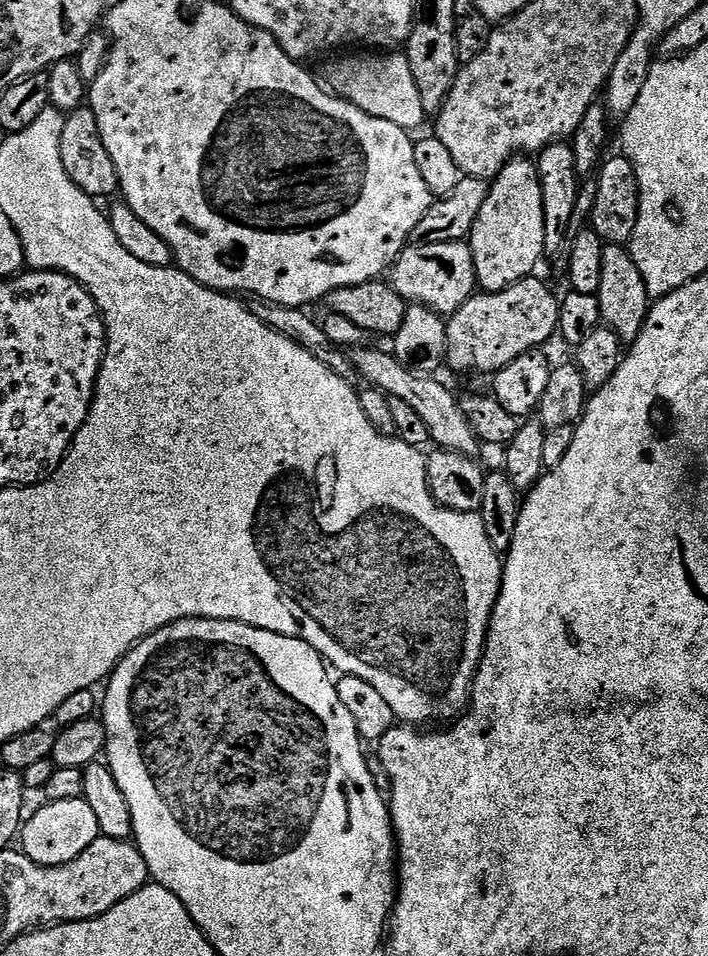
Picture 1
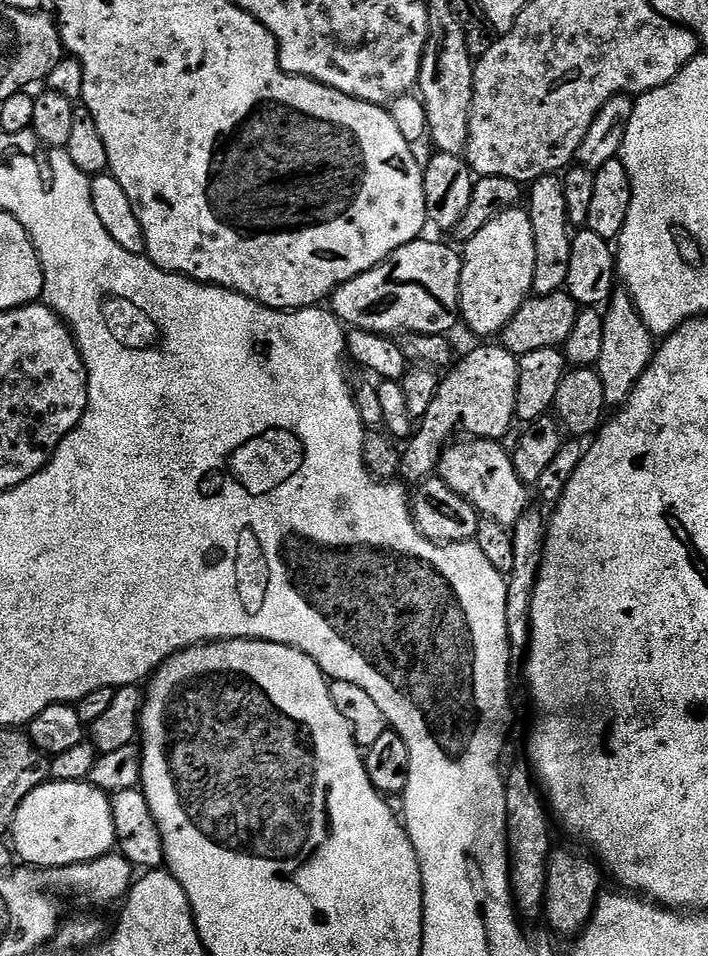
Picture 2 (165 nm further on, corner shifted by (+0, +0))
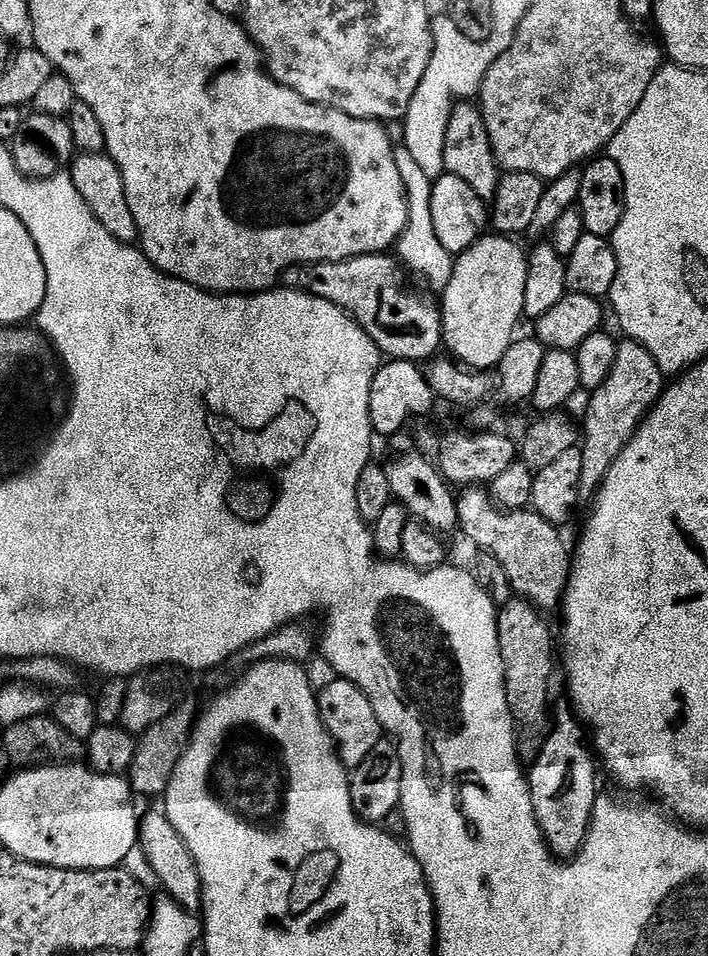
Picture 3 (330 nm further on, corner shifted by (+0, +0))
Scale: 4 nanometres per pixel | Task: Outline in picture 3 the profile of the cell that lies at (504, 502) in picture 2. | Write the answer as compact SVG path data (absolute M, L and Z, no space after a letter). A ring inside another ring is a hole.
M480 486L465 487L459 493L456 509L459 531L464 531L465 538L477 544L479 551L488 552L502 562L502 570L506 570L506 578L510 578L512 591L519 599L541 610L561 607L568 585L570 548L564 545L557 525L531 510L506 512L497 508L491 495Z

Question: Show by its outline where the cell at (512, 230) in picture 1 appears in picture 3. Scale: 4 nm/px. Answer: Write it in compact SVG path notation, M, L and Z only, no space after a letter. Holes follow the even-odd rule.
M499 234L481 236L474 242L474 246L455 257L450 282L442 290L444 300L439 301L439 306L444 331L443 347L461 364L466 364L473 370L492 370L499 365L506 350L513 344L517 335L516 327L524 316L528 252L520 249L516 243L515 239Z

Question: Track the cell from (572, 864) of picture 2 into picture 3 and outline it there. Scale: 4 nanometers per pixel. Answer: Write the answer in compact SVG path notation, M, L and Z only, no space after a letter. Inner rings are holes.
M565 710L557 716L555 713L546 742L526 772L528 797L532 800L540 832L553 856L564 862L571 861L573 856L580 853L598 795L598 764L589 745L584 745L583 740L586 740L585 729L571 711Z

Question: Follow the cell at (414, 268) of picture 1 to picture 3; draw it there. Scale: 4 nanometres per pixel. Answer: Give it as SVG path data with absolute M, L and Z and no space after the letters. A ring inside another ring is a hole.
M377 254L374 256L355 256L342 262L318 262L317 264L295 264L282 273L283 287L295 292L305 292L314 298L322 298L342 311L348 313L353 320L370 334L385 357L393 360L411 360L413 362L428 362L441 351L444 331L440 317L439 303L420 292L408 288L404 281L406 272L391 255Z

